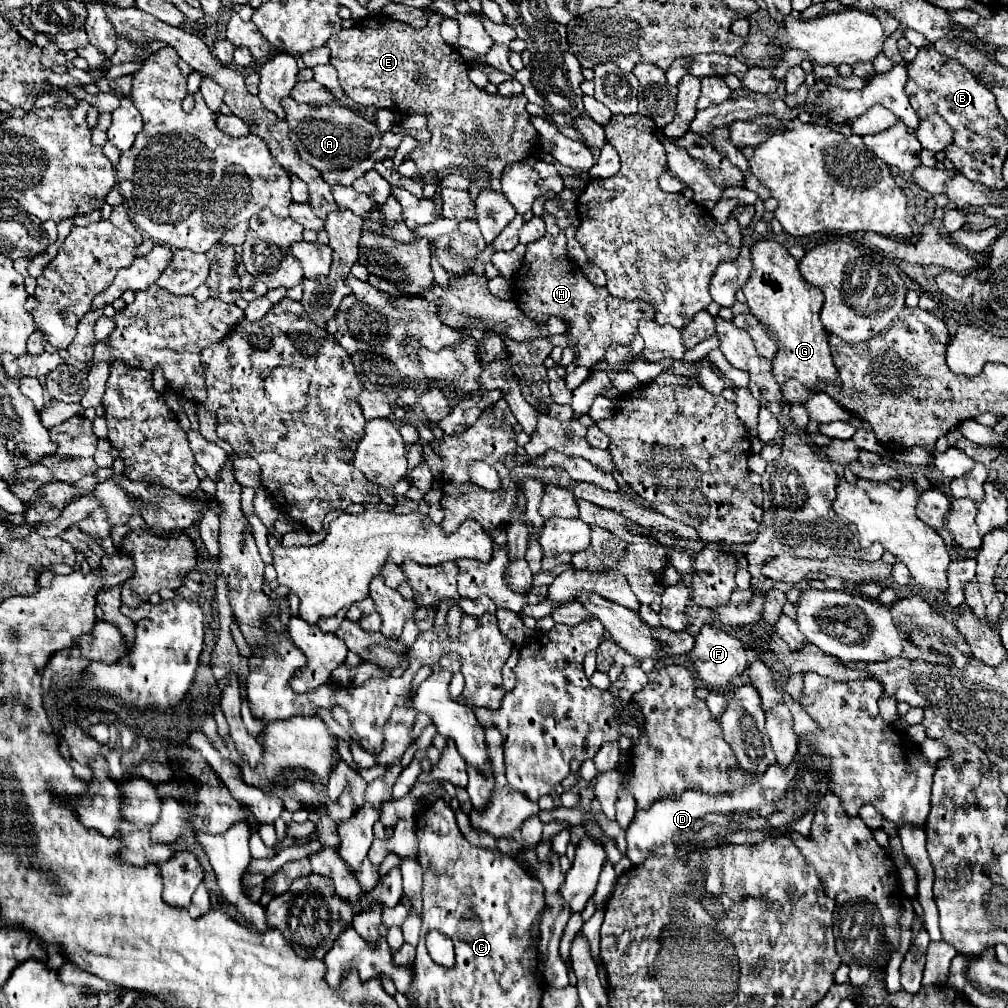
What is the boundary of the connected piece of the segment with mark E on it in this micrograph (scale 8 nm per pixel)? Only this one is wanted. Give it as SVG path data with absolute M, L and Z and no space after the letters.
M386 14L366 16L360 24L354 24L348 30L340 30L326 46L332 50L330 64L338 72L338 82L342 90L362 106L388 108L402 116L422 114L428 118L428 132L432 138L428 142L418 142L418 148L406 154L406 160L412 160L420 174L440 172L444 168L454 170L470 170L468 174L474 178L500 178L504 168L514 162L522 162L526 158L534 158L540 148L540 138L536 128L530 122L530 114L526 110L526 96L492 96L486 90L474 86L468 78L468 64L460 56L460 52L446 44L440 36L440 16L434 14L428 20L426 28L417 30L411 25L392 19Z

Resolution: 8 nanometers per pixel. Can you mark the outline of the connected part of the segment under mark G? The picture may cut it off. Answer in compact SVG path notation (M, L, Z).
M760 240L752 246L752 262L754 272L750 280L744 284L744 296L748 298L750 312L764 324L774 342L778 344L778 352L774 356L774 378L778 384L794 378L804 386L818 386L820 382L828 382L840 386L838 370L832 362L828 332L820 322L820 308L824 304L822 290L808 284L800 270L798 262L788 254L788 250L772 240Z

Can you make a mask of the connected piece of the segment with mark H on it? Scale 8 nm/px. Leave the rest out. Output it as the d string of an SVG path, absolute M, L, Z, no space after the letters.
M538 198L534 202L532 212L544 218L548 232L538 242L526 246L524 262L512 282L514 302L532 320L544 322L548 316L560 316L568 320L568 336L578 344L576 360L572 366L568 366L568 372L576 366L596 366L604 360L604 352L610 344L628 344L638 334L638 322L654 318L654 306L644 300L614 298L606 288L590 284L582 268L568 258L564 230L554 224L554 216L544 212L544 198Z

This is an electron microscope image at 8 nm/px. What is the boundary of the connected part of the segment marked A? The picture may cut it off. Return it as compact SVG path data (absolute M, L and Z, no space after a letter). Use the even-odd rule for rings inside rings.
M284 98L284 120L290 126L290 140L296 146L300 160L316 168L318 172L346 170L352 164L360 164L380 146L378 128L374 122L362 118L358 112L332 104L300 104L292 98Z

